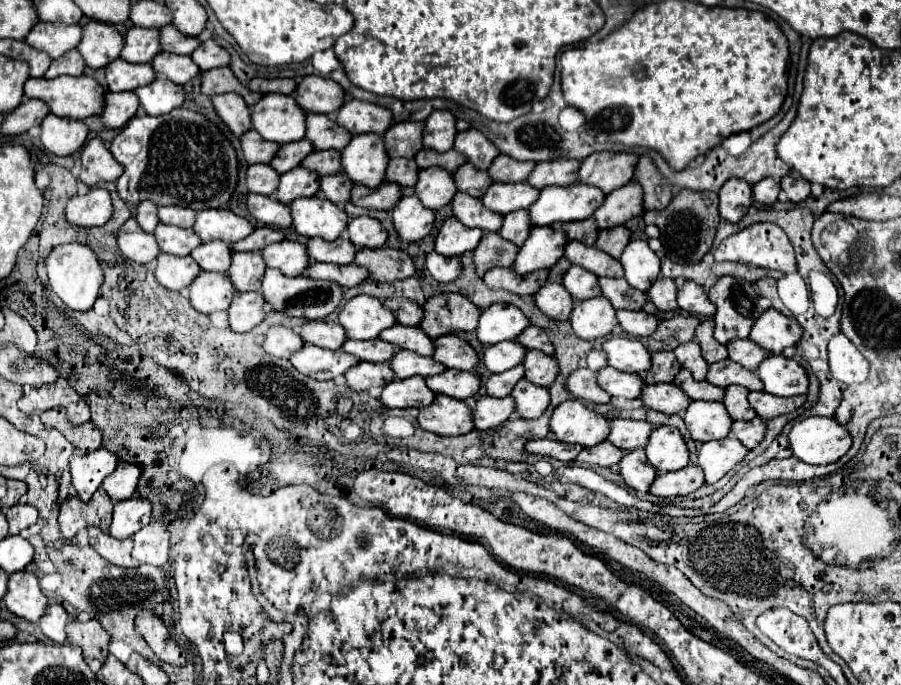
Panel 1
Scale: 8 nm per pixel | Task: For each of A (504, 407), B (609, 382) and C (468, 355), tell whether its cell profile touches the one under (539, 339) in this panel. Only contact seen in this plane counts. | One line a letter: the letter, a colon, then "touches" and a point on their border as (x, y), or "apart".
A: apart
B: apart
C: apart

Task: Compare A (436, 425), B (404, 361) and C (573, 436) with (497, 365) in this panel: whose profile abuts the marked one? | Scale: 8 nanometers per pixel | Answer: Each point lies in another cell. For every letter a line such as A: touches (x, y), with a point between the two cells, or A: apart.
A: apart
B: apart
C: apart

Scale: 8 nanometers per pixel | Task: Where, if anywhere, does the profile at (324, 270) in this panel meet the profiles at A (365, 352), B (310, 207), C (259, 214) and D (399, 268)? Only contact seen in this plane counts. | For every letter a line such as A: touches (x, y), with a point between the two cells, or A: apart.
A: apart
B: apart
C: apart
D: touches (363, 268)

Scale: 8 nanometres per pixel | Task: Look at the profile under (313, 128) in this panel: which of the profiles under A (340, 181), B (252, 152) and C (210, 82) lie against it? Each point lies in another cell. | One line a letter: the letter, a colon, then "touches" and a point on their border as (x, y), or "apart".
A: apart
B: apart
C: apart

